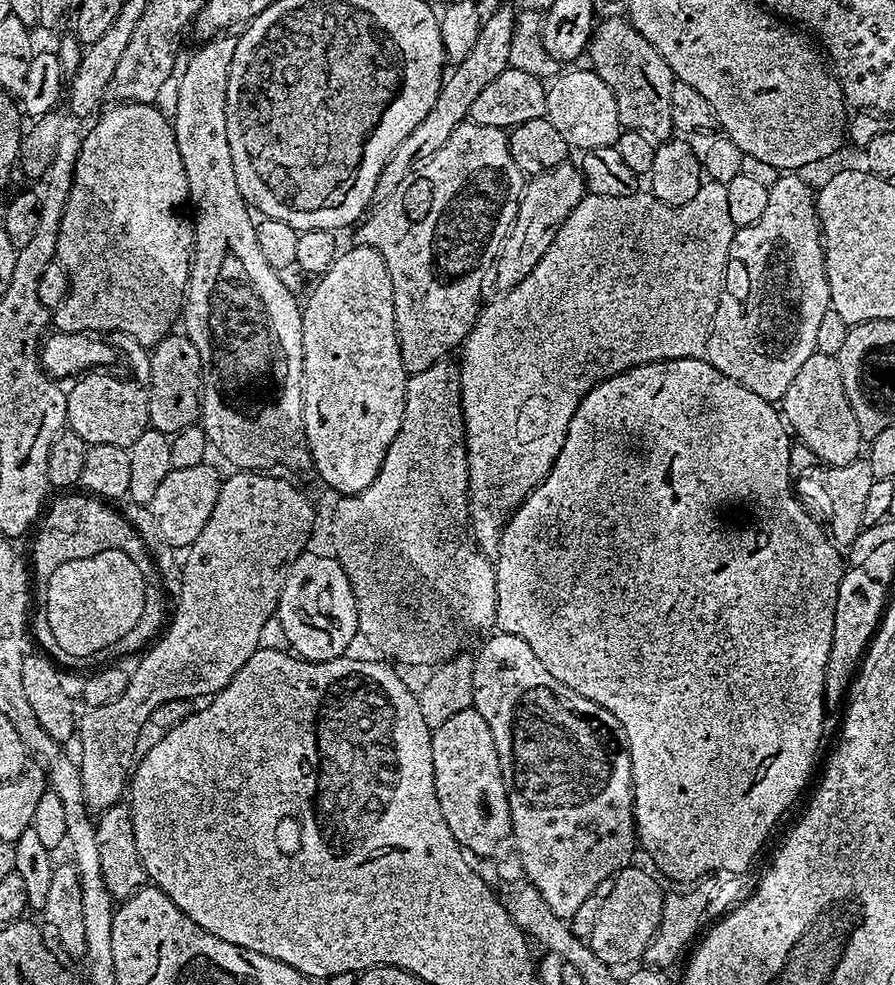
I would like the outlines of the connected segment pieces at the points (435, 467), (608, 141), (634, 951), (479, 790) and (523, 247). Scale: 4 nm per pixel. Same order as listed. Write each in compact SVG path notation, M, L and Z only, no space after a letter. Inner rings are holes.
M451 359L439 360L430 370L413 372L408 377L406 386L406 406L402 414L402 426L398 426L398 434L394 442L390 442L390 450L386 450L386 458L382 458L382 466L378 470L378 478L353 496L340 496L336 509L332 512L332 548L336 560L342 566L346 578L350 578L350 590L354 590L354 602L358 606L359 635L368 639L372 648L377 648L381 657L395 662L397 665L409 664L412 668L431 669L444 661L461 655L468 644L468 639L479 628L492 628L496 623L496 570L489 553L481 552L480 545L472 539L470 531L470 513L468 511L468 451L464 437L464 415L460 405L460 369Z
M561 71L547 85L546 116L558 134L566 138L569 149L611 148L620 136L622 125L618 118L618 102L614 102L614 90L602 82L598 73Z
M629 866L616 873L607 889L609 892L603 893L604 901L601 902L600 909L596 912L596 921L592 924L592 950L609 966L628 964L631 960L639 961L648 949L649 942L656 937L662 918L666 892L665 889L660 889L661 881L655 875L652 877L646 869L636 867Z
M471 707L442 722L432 734L432 757L438 806L442 806L450 834L473 857L489 858L498 842L511 837L512 819L498 750L494 750L494 734L490 734L486 718Z
M572 162L559 164L542 174L531 177L525 183L516 221L509 230L494 265L494 280L496 276L496 284L500 290L507 290L522 282L522 278L526 278L526 274L530 274L530 270L538 266L542 254L550 250L550 242L554 242L554 234L558 234L570 210L574 210L574 206L582 202L585 194L584 176L580 173L579 167Z

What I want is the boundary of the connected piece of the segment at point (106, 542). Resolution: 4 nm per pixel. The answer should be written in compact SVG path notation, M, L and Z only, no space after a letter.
M76 494L61 495L64 496L61 500L54 501L55 499L53 499L47 505L46 511L35 529L37 532L36 541L32 544L32 560L30 556L31 575L34 577L35 583L37 580L37 585L43 586L48 583L50 574L54 574L54 570L58 570L58 566L62 566L62 562L90 558L90 554L98 554L102 550L122 550L122 554L129 556L134 562L134 566L138 566L138 570L142 574L146 602L144 603L142 626L130 630L130 634L118 638L114 648L124 656L133 655L132 657L135 657L137 653L147 649L161 635L162 629L169 619L170 604L166 599L163 578L139 533L120 510L113 507L111 503L91 494L72 495Z

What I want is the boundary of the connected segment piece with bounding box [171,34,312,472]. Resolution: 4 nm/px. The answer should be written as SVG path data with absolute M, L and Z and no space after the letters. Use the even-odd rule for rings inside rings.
M232 34L213 36L212 39L199 45L200 49L193 54L185 66L184 72L179 73L178 110L171 117L172 129L178 142L178 150L182 154L182 166L186 166L186 182L188 183L188 199L194 205L194 243L192 246L192 269L188 275L188 293L184 296L184 310L182 313L183 335L188 337L200 355L202 365L202 395L200 397L200 419L204 432L208 435L208 443L216 448L229 460L236 470L249 472L268 472L275 464L284 468L308 468L312 456L308 452L308 439L304 433L304 351L302 350L302 304L290 289L284 285L284 280L277 269L262 258L262 249L258 246L256 233L257 221L252 220L253 213L250 205L238 190L238 182L234 178L234 158L230 158L230 138L226 134L226 86L230 82L230 62L234 62L234 50L237 37Z

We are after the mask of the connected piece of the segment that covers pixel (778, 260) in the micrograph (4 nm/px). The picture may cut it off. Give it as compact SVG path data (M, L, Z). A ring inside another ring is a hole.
M780 174L772 188L768 189L766 210L762 213L762 218L758 218L758 222L754 222L754 226L737 228L733 231L728 265L724 271L724 291L720 294L718 310L712 319L712 329L706 353L706 359L714 366L714 370L722 370L722 374L726 374L726 378L734 378L734 382L738 382L738 386L746 386L746 390L758 394L758 398L773 402L783 401L786 390L790 390L790 382L794 382L794 377L797 376L801 366L806 363L806 358L810 358L810 354L816 351L818 325L822 322L822 314L830 311L832 303L830 286L826 278L826 266L824 265L824 242L820 230L820 219L816 216L814 188L811 188L800 176L803 175Z

